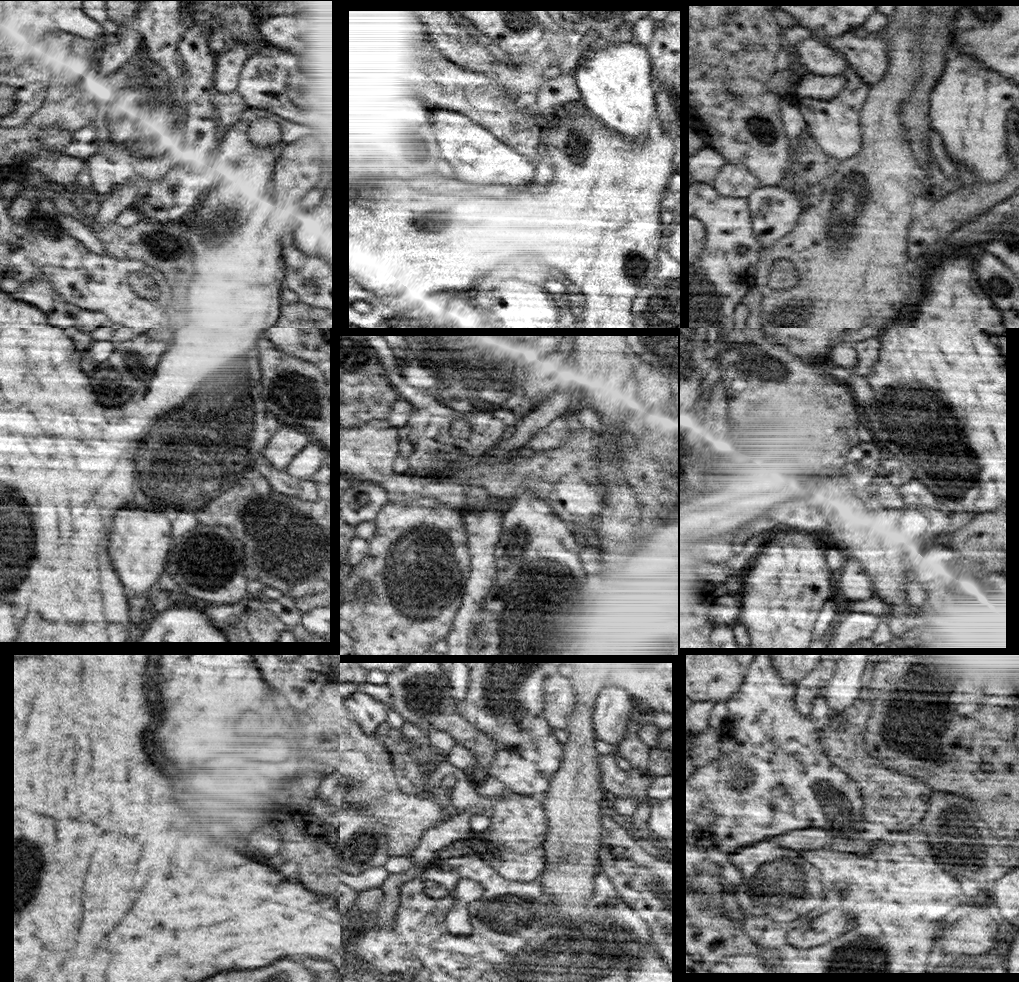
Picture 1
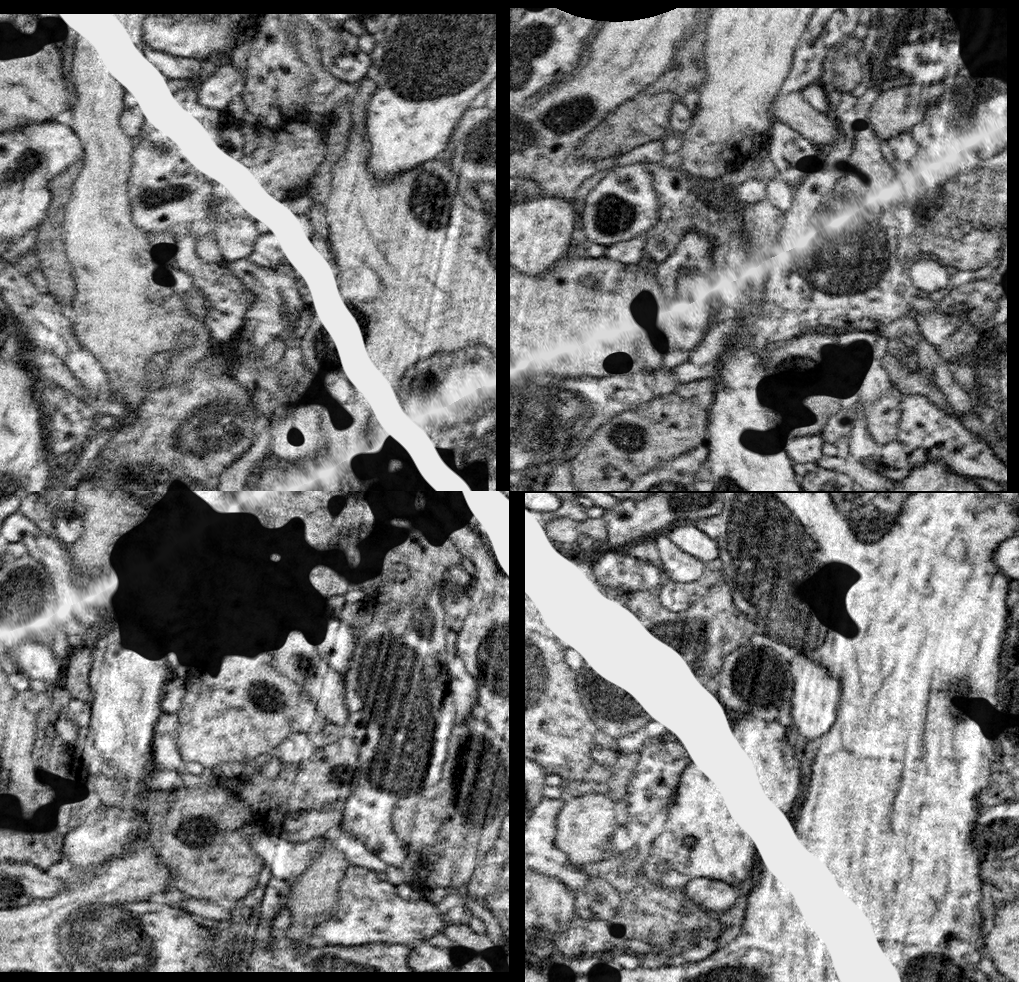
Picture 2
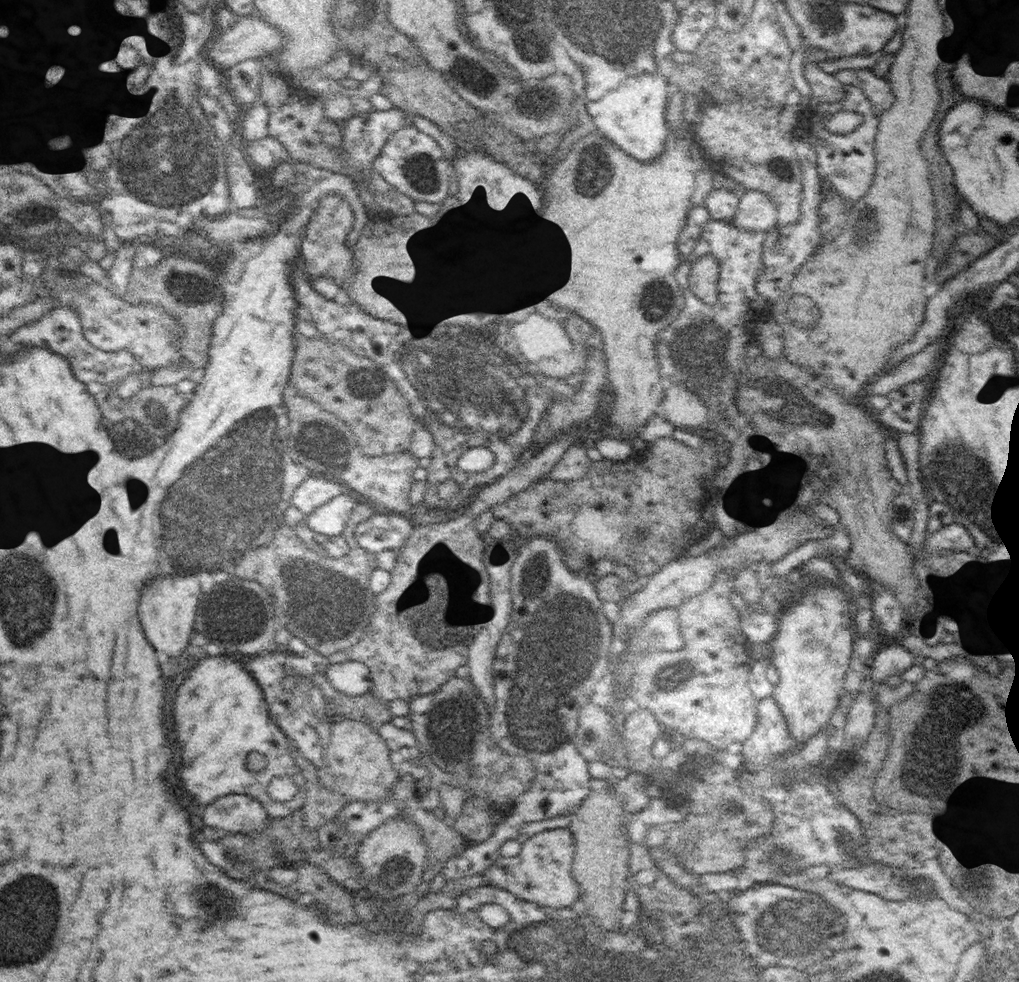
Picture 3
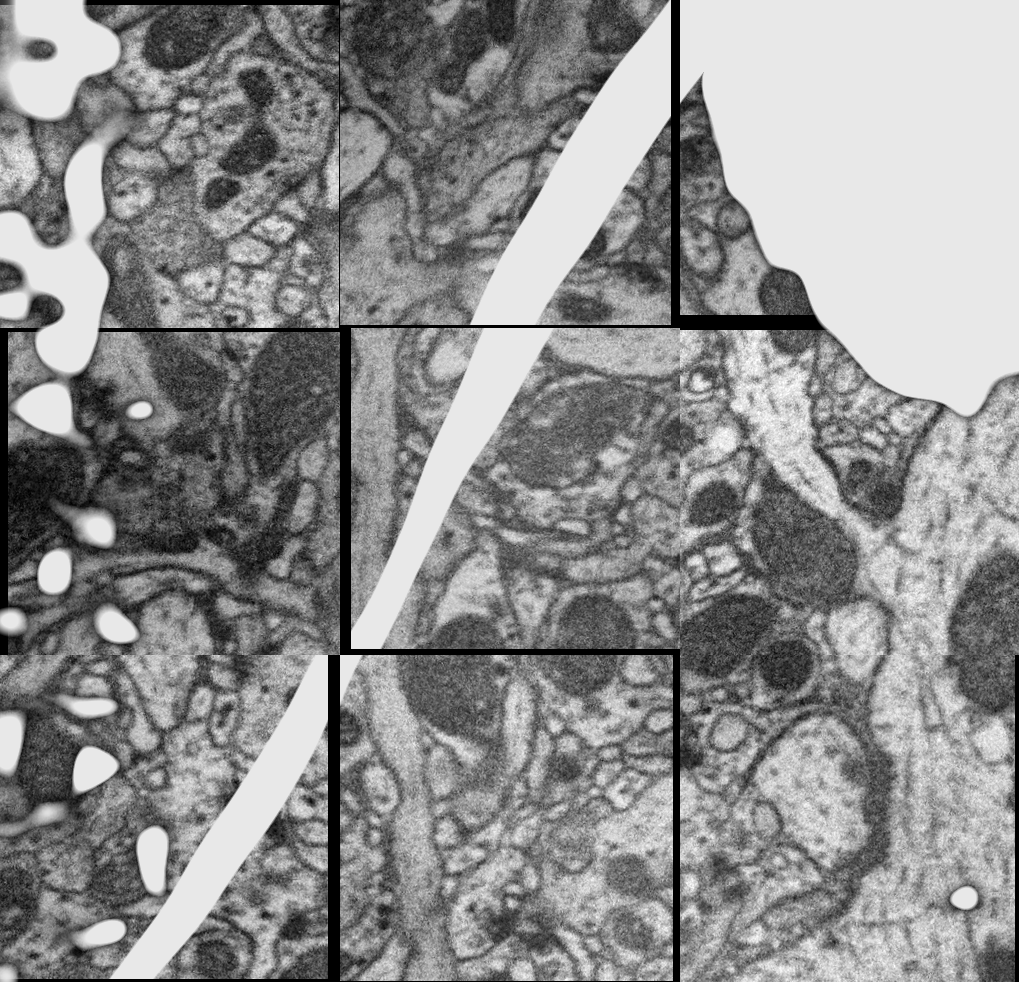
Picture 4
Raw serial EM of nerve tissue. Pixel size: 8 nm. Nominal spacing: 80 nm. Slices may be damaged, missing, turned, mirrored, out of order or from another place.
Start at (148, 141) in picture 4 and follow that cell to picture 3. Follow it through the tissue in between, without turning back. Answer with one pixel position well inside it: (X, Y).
(825, 88)

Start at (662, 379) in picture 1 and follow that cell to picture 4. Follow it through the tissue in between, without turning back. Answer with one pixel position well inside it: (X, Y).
(311, 463)

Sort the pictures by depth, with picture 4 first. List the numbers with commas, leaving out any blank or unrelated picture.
4, 1, 3, 2

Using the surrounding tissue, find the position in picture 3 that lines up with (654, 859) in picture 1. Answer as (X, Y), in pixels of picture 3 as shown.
(684, 886)

